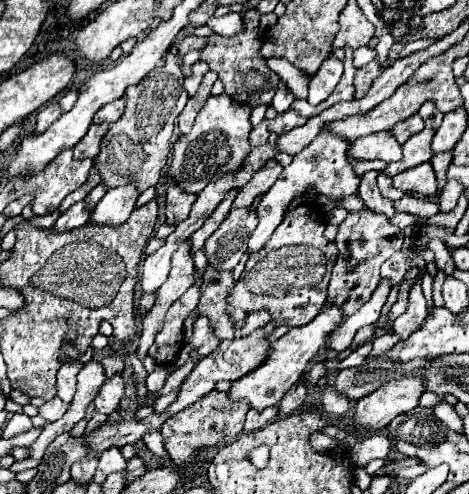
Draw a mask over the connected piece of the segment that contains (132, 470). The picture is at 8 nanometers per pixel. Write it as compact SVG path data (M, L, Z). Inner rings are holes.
M134 456L132 460L128 460L128 466L126 466L126 478L128 478L128 476L130 476L130 478L136 478L136 476L144 474L144 470L146 470L146 466L144 466L142 458Z

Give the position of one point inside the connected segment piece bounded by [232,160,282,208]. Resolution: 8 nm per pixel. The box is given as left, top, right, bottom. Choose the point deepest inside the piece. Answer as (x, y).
(260, 182)

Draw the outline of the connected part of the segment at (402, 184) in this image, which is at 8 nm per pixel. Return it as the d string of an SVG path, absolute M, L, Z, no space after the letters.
M430 162L414 166L412 170L406 170L404 174L398 174L396 178L392 178L392 182L396 188L400 188L404 192L416 190L422 196L438 196L440 194L436 174L434 174L434 168Z

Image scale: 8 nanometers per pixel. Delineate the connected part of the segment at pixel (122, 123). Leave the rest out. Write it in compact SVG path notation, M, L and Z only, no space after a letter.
M170 50L164 56L164 66L150 70L138 84L128 86L124 94L126 110L122 118L110 126L100 144L100 154L94 158L94 168L100 172L106 188L134 184L136 190L144 192L146 188L156 186L168 160L174 122L188 102L188 92L182 82L182 58L176 50Z

